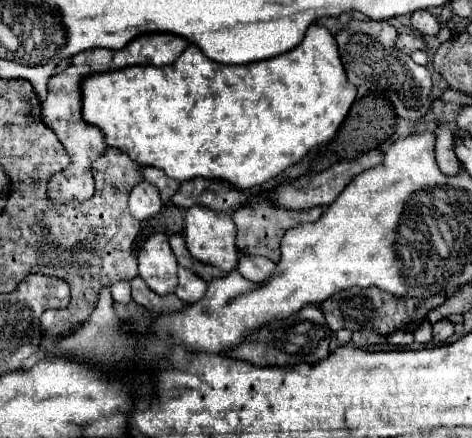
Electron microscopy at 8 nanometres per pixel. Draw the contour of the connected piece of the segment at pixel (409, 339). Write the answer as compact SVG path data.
M396 331L387 336L387 341L394 346L408 346L414 342L414 335L412 332Z

